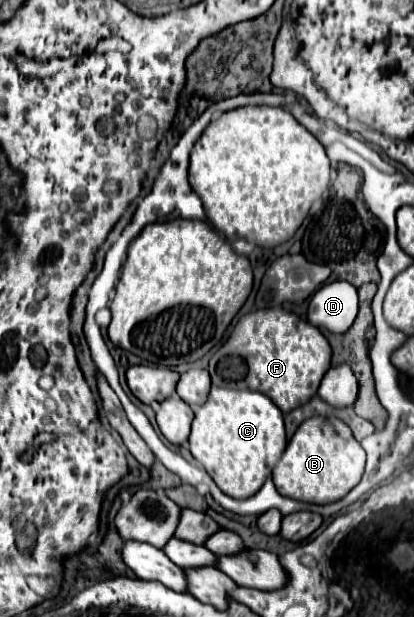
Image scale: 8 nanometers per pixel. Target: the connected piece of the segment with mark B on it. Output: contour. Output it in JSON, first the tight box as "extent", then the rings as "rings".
{"extent":[273,417,365,503],"rings":[[[311,417],[299,425],[281,461],[273,469],[273,483],[285,497],[305,503],[335,503],[355,487],[365,469],[365,451],[351,429],[335,417]]]}

